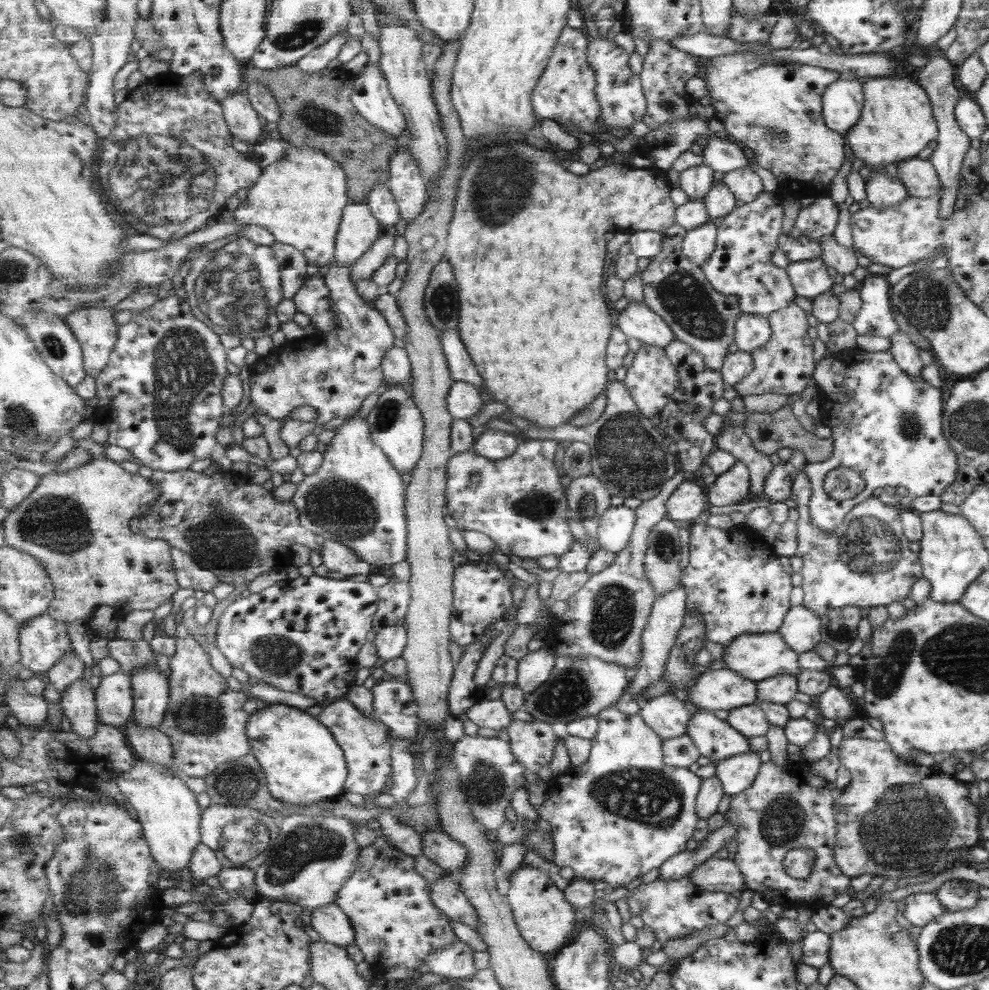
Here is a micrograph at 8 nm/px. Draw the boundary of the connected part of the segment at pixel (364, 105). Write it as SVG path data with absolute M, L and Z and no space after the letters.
M368 65L359 73L353 101L374 126L394 138L400 138L409 129L405 112L394 98L389 80L380 66Z

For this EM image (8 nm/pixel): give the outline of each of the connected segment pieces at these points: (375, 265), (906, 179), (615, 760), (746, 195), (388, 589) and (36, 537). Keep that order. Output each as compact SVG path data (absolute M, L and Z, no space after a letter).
M384 233L378 238L377 244L374 244L357 265L351 268L351 276L356 285L364 279L372 279L388 258L394 255L397 236L398 234Z
M916 156L898 162L896 176L906 186L909 196L928 198L942 192L938 173L929 159Z
M610 707L603 710L598 717L600 719L600 732L594 739L591 760L587 764L582 764L582 767L573 768L570 773L558 777L557 788L551 788L550 798L544 803L544 806L538 808L538 813L552 826L554 841L556 841L554 864L560 868L571 866L575 870L576 877L606 881L616 889L626 887L632 880L648 874L654 868L662 868L670 858L675 858L678 854L688 851L688 842L694 840L694 832L698 830L698 794L701 792L703 779L698 776L697 772L692 772L690 768L678 768L667 764L665 740L642 718L640 713L628 715L624 714L618 707Z
M747 166L724 173L722 182L737 200L745 203L756 200L763 191L760 176Z
M394 579L390 584L379 589L381 602L377 616L374 616L374 631L382 632L388 626L406 625L413 598L411 583L399 582Z
M106 458L93 459L91 462L82 466L68 470L68 472L51 472L43 476L40 486L30 494L30 497L24 503L18 505L5 520L4 532L6 532L6 540L7 544L10 544L9 546L24 552L26 555L34 556L34 559L42 560L42 564L50 572L50 578L52 578L57 588L57 598L53 600L53 604L50 607L50 615L58 618L58 620L62 620L67 625L74 624L78 620L87 619L90 621L89 625L92 628L92 616L100 606L112 606L112 608L117 610L118 616L124 617L128 616L130 612L136 612L136 610L158 610L160 606L164 606L164 604L168 604L168 602L174 600L174 596L180 590L181 584L178 580L176 564L174 564L173 545L162 540L150 539L146 536L138 535L138 532L134 532L132 526L134 518L136 516L142 516L144 512L156 506L158 500L160 500L160 489L158 489L158 485L150 477L141 476L139 473L128 472L121 463Z

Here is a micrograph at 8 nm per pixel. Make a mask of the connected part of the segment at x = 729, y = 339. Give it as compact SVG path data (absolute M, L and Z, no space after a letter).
M674 224L672 228L662 232L664 235L664 248L662 248L659 256L651 259L648 269L642 274L645 283L646 304L669 322L670 327L677 333L679 340L686 342L702 356L704 366L708 370L719 372L722 364L724 364L724 358L729 353L728 347L735 341L735 325L738 316L742 313L739 310L737 300L712 288L696 262L688 258L685 253L685 240L688 232L689 230L681 224Z

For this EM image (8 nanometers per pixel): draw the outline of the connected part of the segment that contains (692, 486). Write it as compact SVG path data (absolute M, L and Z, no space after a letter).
M684 481L668 502L669 518L691 525L706 512L706 494L693 481Z

